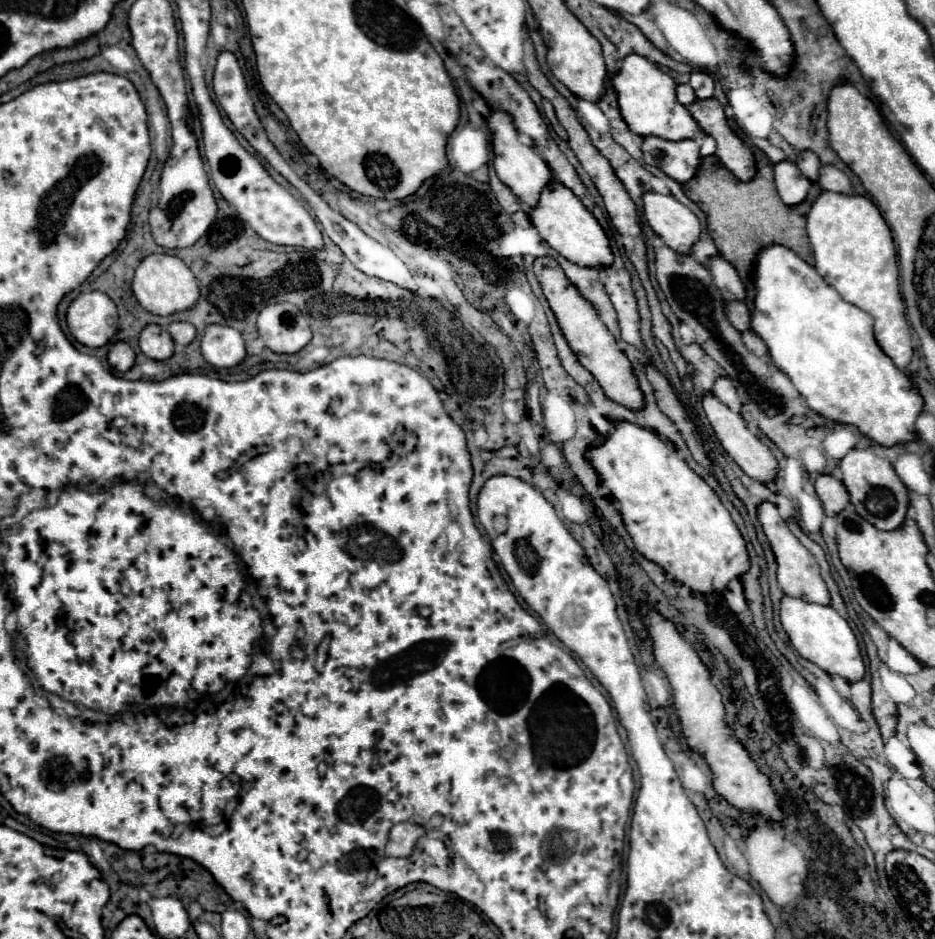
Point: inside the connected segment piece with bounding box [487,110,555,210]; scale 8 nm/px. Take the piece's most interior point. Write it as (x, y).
(519, 166)

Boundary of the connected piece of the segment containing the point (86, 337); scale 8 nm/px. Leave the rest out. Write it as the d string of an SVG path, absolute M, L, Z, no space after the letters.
M83 292L67 310L67 326L77 342L89 348L101 348L119 330L117 306L103 292Z

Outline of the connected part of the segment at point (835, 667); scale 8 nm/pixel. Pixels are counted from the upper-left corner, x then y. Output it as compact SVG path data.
M783 596L781 600L781 624L785 632L789 634L789 640L793 648L813 664L817 664L821 670L827 674L841 676L847 682L859 682L865 676L865 662L861 656L859 642L847 624L845 618L841 618L831 606L819 606L819 604L809 604L799 598Z

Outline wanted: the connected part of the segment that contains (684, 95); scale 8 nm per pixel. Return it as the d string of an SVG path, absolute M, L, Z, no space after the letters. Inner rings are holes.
M681 84L681 86L677 88L677 100L679 100L683 106L691 106L691 104L697 100L695 90L693 90L689 84Z

